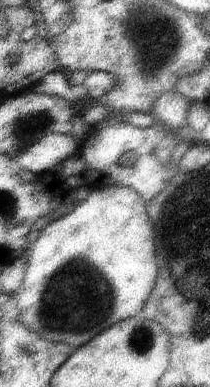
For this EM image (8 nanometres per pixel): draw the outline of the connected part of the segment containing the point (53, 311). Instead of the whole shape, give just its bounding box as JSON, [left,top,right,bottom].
[16,187,156,351]

